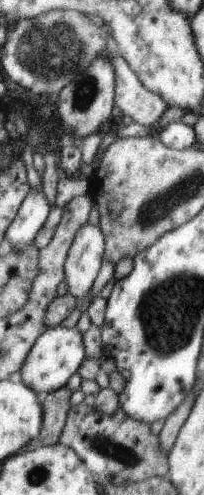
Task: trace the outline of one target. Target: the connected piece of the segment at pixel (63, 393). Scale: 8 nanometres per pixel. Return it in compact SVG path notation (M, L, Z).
M66 388L55 390L45 396L43 408L42 428L36 438L33 438L27 444L27 448L35 448L35 446L55 445L59 443L68 411L70 410L71 392Z

